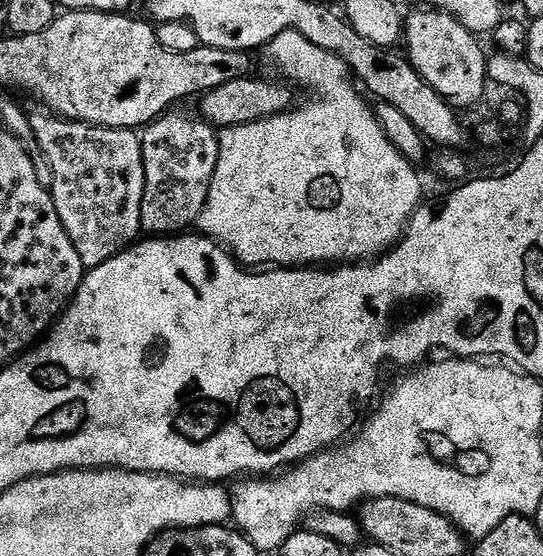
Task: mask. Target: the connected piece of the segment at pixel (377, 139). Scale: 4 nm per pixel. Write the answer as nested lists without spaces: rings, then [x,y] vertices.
[[[298,30],[280,32],[265,47],[264,54],[270,57],[270,62],[278,70],[283,70],[285,81],[290,84],[299,82],[302,86],[314,90],[314,99],[295,105],[284,114],[277,114],[252,124],[225,127],[218,135],[220,156],[216,160],[216,172],[210,181],[208,200],[202,209],[202,215],[196,223],[197,229],[205,237],[213,238],[219,246],[230,251],[239,263],[246,268],[314,268],[319,264],[358,264],[363,260],[373,260],[386,253],[391,246],[406,232],[406,225],[412,215],[423,205],[422,178],[417,174],[415,163],[409,162],[400,151],[391,144],[388,136],[384,136],[384,128],[380,128],[378,116],[373,105],[362,99],[363,91],[356,85],[352,71],[345,60],[338,54],[324,52],[324,48],[316,48],[312,40],[308,40]]]

